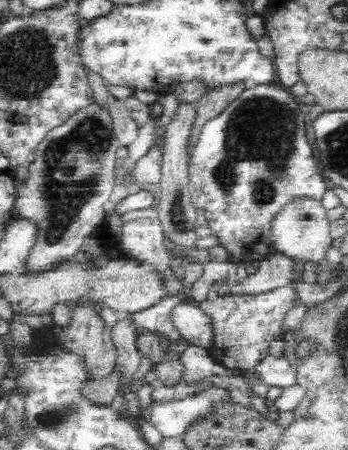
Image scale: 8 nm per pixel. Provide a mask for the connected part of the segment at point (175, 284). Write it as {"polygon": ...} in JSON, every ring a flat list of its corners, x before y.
{"polygon":[[135,219,122,225,119,247,126,250,127,257,154,267,165,276,167,294,180,292,182,281,176,279,172,270,172,253,164,245,165,235,158,219]]}

